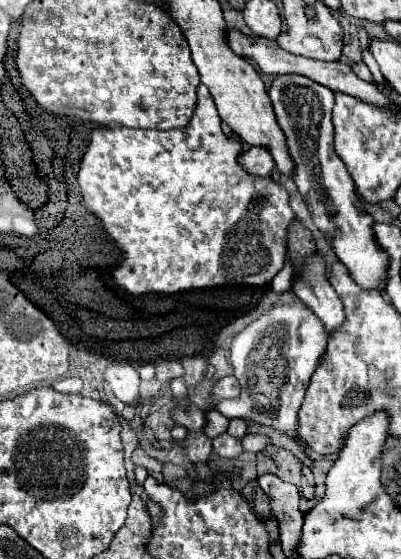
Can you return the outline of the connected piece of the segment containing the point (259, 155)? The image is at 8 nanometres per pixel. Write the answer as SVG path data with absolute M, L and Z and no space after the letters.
M252 146L248 152L240 156L240 164L250 174L258 174L258 176L270 176L270 170L274 168L272 154L264 146Z

